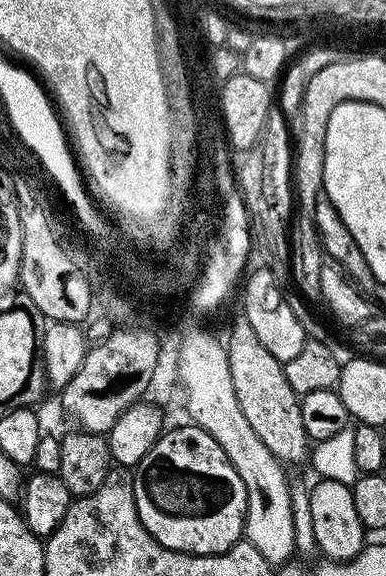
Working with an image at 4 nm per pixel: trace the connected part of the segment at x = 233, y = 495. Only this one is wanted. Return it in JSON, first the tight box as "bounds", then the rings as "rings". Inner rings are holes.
{"bounds":[134,424,245,553],"rings":[[[186,424],[168,428],[134,466],[137,515],[149,535],[173,551],[224,553],[245,533],[245,484],[213,435],[199,425]]]}

